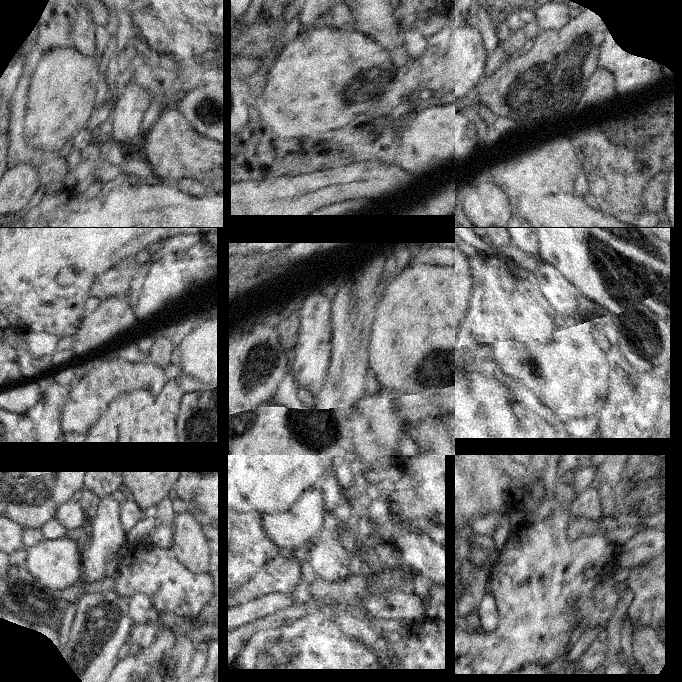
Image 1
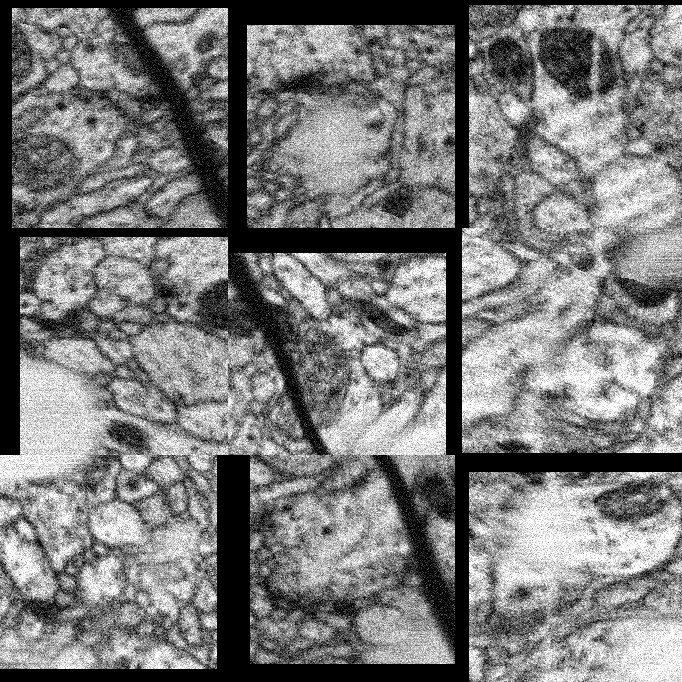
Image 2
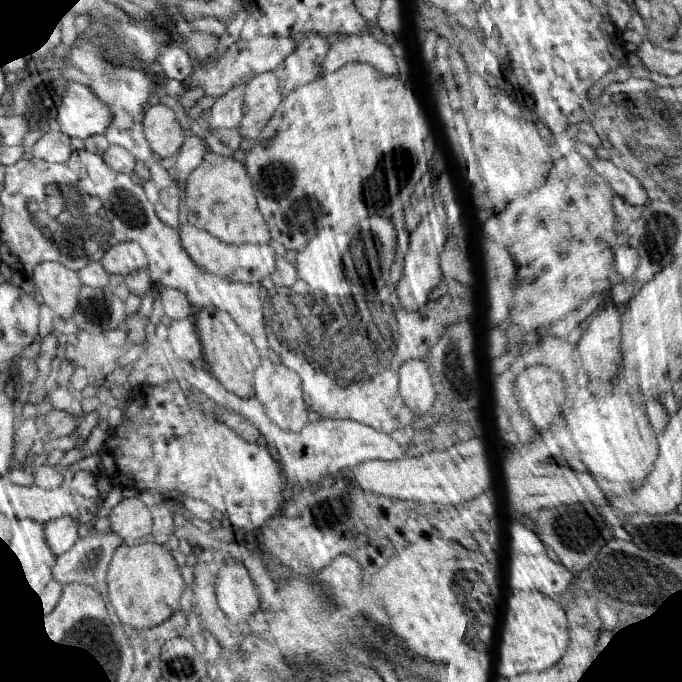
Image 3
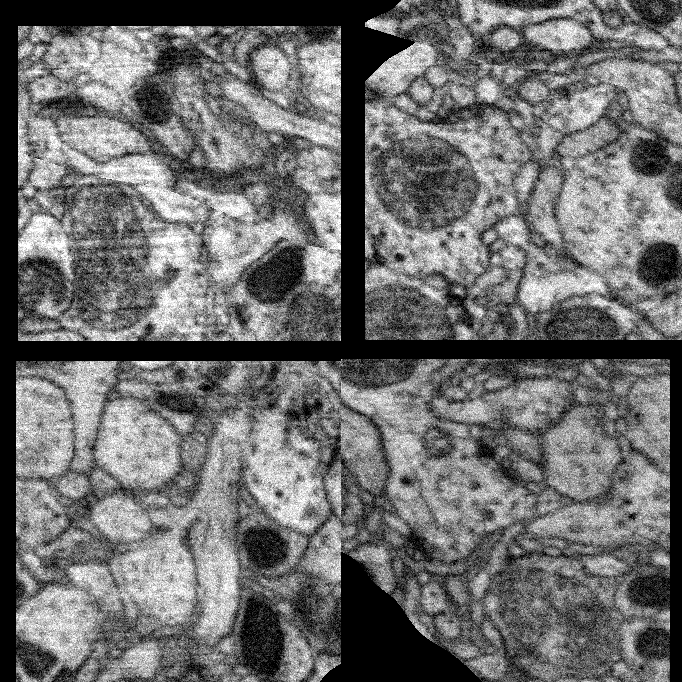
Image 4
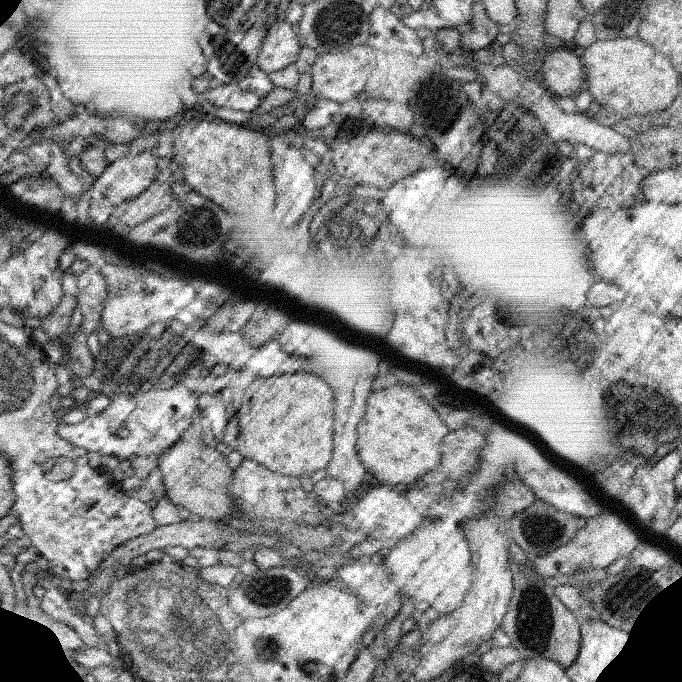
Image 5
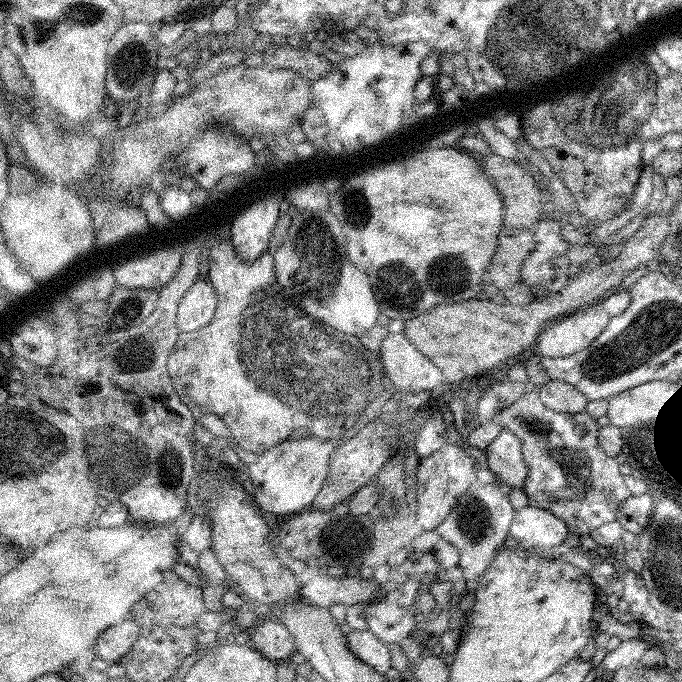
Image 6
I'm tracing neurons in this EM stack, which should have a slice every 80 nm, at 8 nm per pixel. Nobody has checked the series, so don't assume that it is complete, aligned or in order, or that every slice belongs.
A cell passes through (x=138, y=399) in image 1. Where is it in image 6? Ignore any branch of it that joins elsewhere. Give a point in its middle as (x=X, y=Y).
(x=461, y=341)

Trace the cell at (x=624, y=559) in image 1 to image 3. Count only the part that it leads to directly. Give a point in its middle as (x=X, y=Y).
(x=654, y=58)

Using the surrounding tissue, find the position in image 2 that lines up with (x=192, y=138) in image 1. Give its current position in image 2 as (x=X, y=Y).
(x=477, y=590)

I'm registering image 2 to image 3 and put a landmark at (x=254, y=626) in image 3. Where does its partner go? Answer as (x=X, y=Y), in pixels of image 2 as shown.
(x=509, y=671)

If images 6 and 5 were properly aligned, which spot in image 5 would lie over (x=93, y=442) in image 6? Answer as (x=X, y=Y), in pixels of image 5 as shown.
(x=575, y=366)

